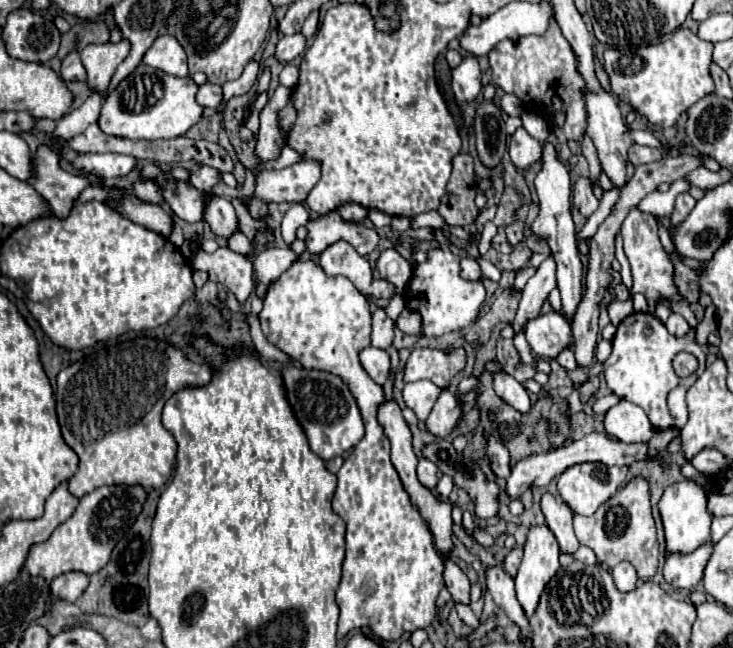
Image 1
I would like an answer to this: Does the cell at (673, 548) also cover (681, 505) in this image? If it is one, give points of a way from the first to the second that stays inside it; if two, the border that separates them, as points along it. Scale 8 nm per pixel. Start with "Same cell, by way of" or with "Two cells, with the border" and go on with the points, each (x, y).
Same cell, by way of (675, 541)

